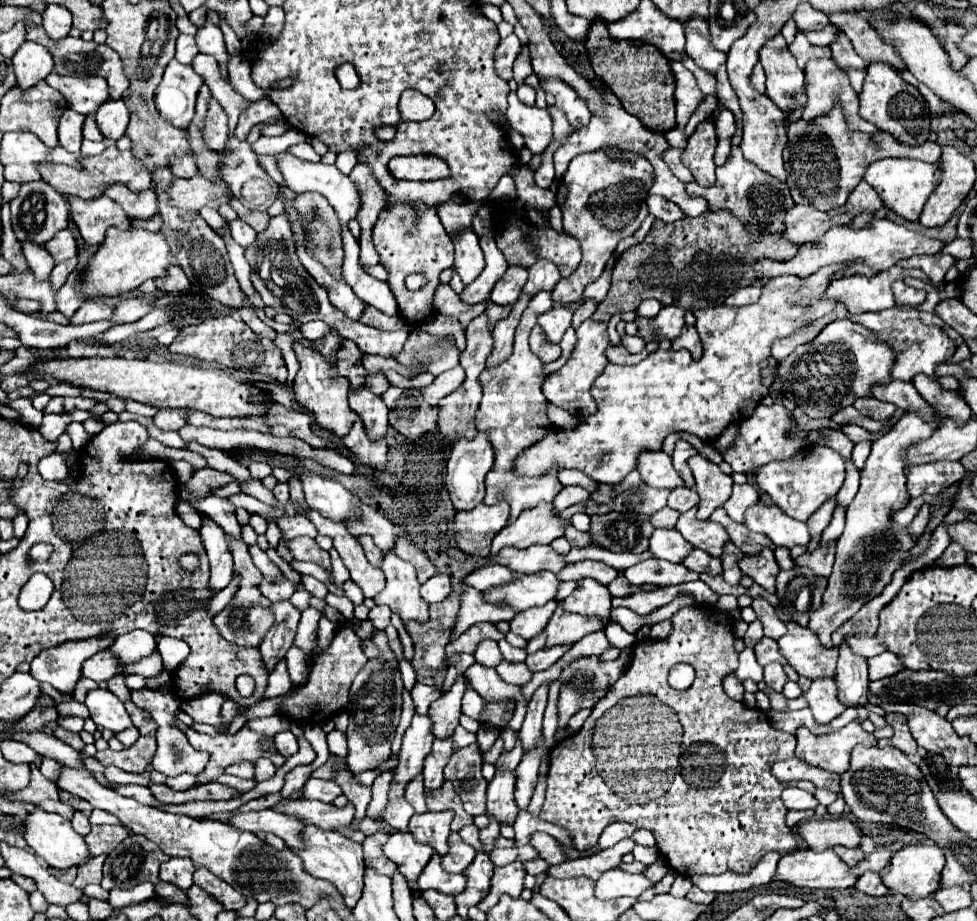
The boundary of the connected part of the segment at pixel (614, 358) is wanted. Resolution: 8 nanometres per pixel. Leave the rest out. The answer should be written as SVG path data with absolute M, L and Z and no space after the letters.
M609 345L609 353L607 353L609 361L611 363L625 363L625 365L633 365L633 363L639 363L643 357L635 357L631 355L625 347L615 347L615 345Z

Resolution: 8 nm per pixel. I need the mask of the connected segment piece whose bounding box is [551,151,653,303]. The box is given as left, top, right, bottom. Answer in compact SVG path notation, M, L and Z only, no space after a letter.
M603 151L577 155L571 163L557 191L557 205L563 213L565 233L575 237L581 245L581 263L577 269L561 279L553 293L555 303L581 301L583 289L593 283L601 273L617 243L633 235L647 217L647 191L653 183L653 167L645 157L625 153L625 161L613 161Z

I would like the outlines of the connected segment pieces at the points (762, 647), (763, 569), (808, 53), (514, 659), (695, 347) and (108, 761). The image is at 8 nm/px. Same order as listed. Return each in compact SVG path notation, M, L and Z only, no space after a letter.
M763 637L757 645L755 645L755 655L757 655L757 661L761 665L769 665L773 661L785 665L785 657L779 653L779 647L777 647L777 641L775 639L769 639L769 637Z
M761 549L757 555L745 555L737 561L739 569L749 575L757 585L761 585L765 591L775 593L775 577L779 573L779 565L775 563L771 549Z
M797 33L795 41L789 45L789 51L791 51L791 55L797 59L797 63L799 63L801 69L805 67L807 59L811 59L811 57L831 57L829 47L815 47L815 45L811 45L811 43L805 39L803 33Z
M501 639L501 641L499 641L499 649L501 649L503 659L505 659L505 661L509 661L509 663L521 663L521 661L525 661L525 657L527 657L525 649L509 647L509 643L507 643L505 639Z
M685 325L683 333L681 333L677 339L673 339L671 349L675 349L675 351L677 351L677 349L687 349L695 361L697 361L697 359L701 359L701 355L703 355L699 335L697 335L695 327L689 327L689 325Z
M125 701L125 707L129 709L131 719L139 719L139 729L141 735L137 739L137 743L125 751L97 751L95 759L101 765L115 765L127 773L143 773L145 767L151 763L151 759L155 757L155 727L153 721L149 721L149 717L145 717L145 713L141 713L141 709L137 709L133 705L133 701Z

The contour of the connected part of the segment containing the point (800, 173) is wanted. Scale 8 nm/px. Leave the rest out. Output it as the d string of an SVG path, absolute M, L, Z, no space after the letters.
M839 103L827 115L815 117L811 121L797 119L789 123L787 135L789 139L783 149L783 159L785 159L789 193L795 203L805 203L819 211L831 211L835 207L845 205L849 193L857 187L857 183L863 179L867 167L873 161L885 157L911 157L911 159L937 163L941 159L941 147L937 143L923 143L911 147L899 143L893 135L885 131L875 135L849 131L849 125L843 117L843 107Z

